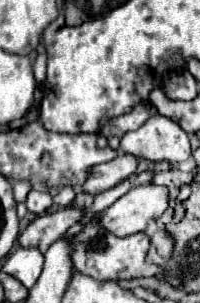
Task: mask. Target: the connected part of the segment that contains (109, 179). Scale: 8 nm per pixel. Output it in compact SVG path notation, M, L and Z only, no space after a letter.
M119 154L111 162L99 164L89 174L89 180L83 184L83 190L89 194L97 194L97 192L105 192L105 190L117 186L119 182L127 180L135 172L137 162L139 162L139 158L133 154Z

